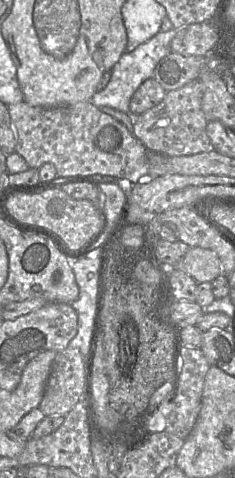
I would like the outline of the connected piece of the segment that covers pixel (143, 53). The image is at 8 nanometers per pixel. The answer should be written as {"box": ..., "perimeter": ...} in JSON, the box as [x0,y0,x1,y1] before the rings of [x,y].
{"box":[91,30,176,113],"perimeter":[[[176,30],[167,32],[159,31],[145,43],[139,45],[131,52],[124,52],[118,62],[112,67],[111,78],[101,91],[96,91],[91,98],[91,103],[96,106],[109,106],[114,109],[129,113],[129,104],[132,95],[137,88],[147,79],[153,77],[157,63],[166,55],[170,54],[171,41],[176,35]]]}

